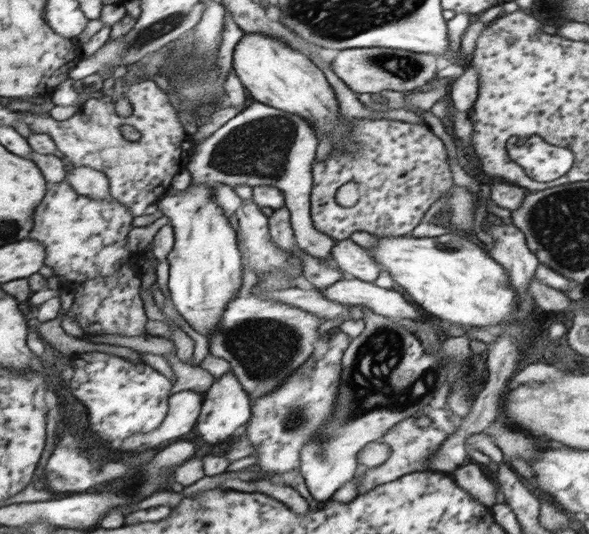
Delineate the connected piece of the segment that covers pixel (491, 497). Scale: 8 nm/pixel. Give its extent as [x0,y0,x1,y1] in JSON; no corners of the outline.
[457,464,495,507]

